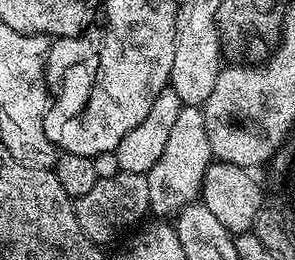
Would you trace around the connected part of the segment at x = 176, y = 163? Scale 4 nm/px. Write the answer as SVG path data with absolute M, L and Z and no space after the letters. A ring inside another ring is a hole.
M183 106L179 110L171 134L167 138L167 147L159 162L151 166L147 182L149 206L152 215L157 218L169 218L194 203L200 197L203 186L203 174L214 159L211 142L207 142L205 114L200 107ZM170 215L170 216L169 216ZM169 216L169 217L167 217Z

